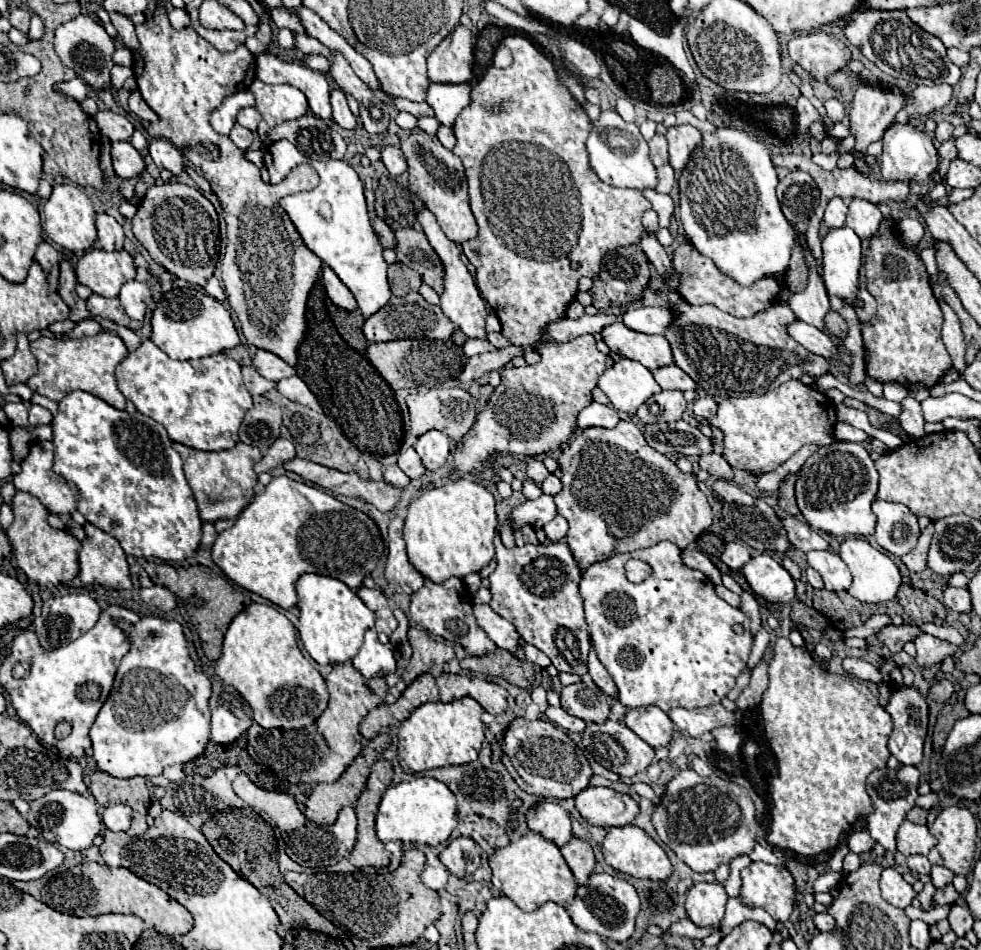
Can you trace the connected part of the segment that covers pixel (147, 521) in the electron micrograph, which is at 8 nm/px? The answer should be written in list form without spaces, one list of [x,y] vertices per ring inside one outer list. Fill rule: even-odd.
[[[74,390],[58,402],[52,434],[52,470],[76,484],[78,512],[114,536],[126,556],[182,562],[196,554],[202,540],[202,520],[184,478],[180,454],[172,448],[164,426],[140,412],[128,414],[98,396]]]

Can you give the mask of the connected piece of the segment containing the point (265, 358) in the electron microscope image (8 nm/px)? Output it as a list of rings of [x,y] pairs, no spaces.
[[[256,350],[254,358],[252,358],[252,366],[258,370],[260,376],[264,376],[266,380],[272,380],[272,382],[294,376],[294,368],[268,350]]]

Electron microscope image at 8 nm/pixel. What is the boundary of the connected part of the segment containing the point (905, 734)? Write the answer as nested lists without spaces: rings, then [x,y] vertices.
[[[900,666],[904,682],[902,686],[896,686],[890,694],[890,700],[886,704],[886,712],[892,716],[894,722],[894,730],[888,738],[888,750],[892,756],[898,758],[900,764],[910,764],[916,766],[922,760],[922,746],[924,746],[924,738],[928,732],[928,702],[926,698],[914,688],[914,674],[908,666]]]

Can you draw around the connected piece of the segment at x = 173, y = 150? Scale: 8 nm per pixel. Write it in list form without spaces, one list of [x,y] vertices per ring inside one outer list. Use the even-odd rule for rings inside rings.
[[[158,138],[148,144],[148,150],[150,150],[150,156],[158,168],[166,168],[174,176],[178,176],[182,172],[182,168],[184,168],[182,166],[182,152],[172,142]]]

